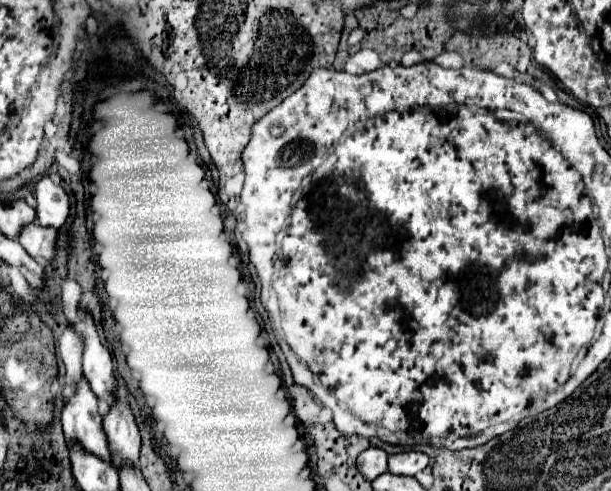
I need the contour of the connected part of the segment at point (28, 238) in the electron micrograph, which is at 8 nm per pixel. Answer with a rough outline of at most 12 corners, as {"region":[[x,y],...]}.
{"region":[[25,225],[17,241],[35,259],[55,255],[55,227]]}

